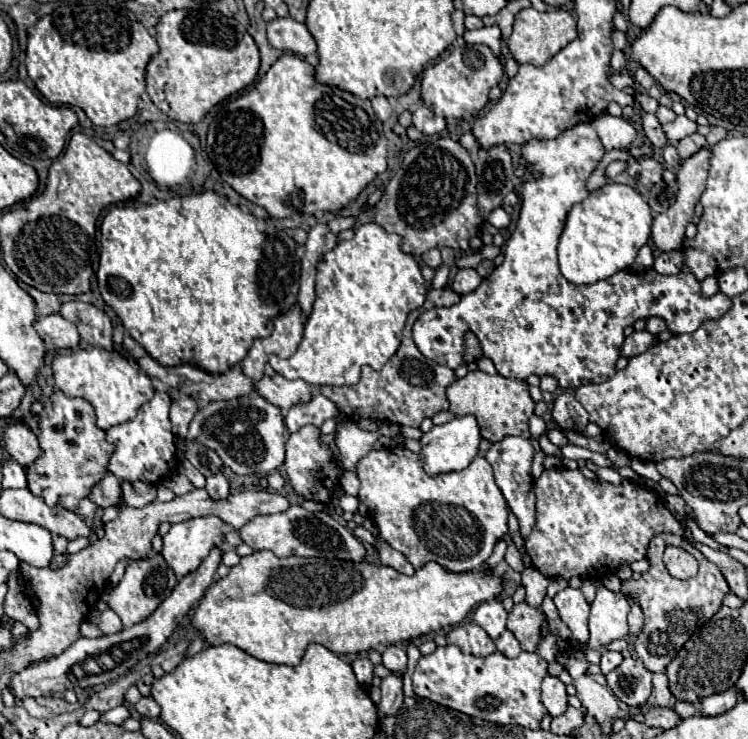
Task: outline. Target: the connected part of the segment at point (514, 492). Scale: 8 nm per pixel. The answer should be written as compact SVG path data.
M505 437L497 443L491 445L491 449L485 453L485 459L491 463L493 473L495 473L495 481L501 489L501 493L507 499L507 505L511 507L511 511L515 513L515 517L519 519L519 529L521 529L521 537L527 539L533 525L535 525L535 493L533 493L533 475L531 475L531 461L533 461L533 445L529 439L525 437Z

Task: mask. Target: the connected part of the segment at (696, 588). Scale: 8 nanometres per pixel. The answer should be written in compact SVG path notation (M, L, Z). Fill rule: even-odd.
M675 533L655 535L651 539L649 551L647 551L647 559L651 563L649 571L643 573L639 581L623 581L623 585L621 585L621 593L625 597L635 597L635 601L643 609L645 625L643 625L641 635L635 641L635 651L637 651L639 659L643 661L643 665L653 673L665 671L665 667L671 663L675 653L685 645L685 641L689 641L689 637L703 623L707 623L719 611L719 607L723 605L723 597L729 593L729 585L727 585L723 573L719 571L719 567L713 565L711 561L707 561L701 555L701 551L697 551L693 545L689 545L689 543L683 545L683 541L685 539ZM665 545L681 545L683 549L687 547L687 551L693 553L699 561L697 575L691 579L685 579L685 581L671 577L661 559ZM657 631L661 631L661 633L657 633Z

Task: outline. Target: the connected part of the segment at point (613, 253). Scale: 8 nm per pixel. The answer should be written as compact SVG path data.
M607 183L591 191L585 201L569 211L559 239L559 269L563 277L571 283L587 285L631 267L639 249L651 237L651 225L651 209L633 187Z

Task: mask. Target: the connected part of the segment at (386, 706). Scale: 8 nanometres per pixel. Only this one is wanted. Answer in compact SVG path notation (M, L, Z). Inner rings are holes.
M393 673L391 677L385 677L381 683L381 701L377 703L377 715L379 719L391 717L399 711L403 703L403 687L401 687L401 675Z

